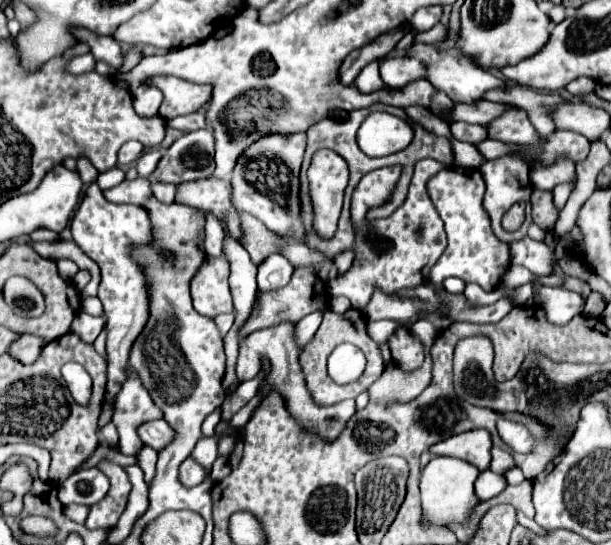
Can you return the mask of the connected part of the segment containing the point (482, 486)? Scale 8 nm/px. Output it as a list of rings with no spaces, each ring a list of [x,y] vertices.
[[[492,470],[482,472],[478,476],[478,480],[476,480],[476,494],[482,500],[498,496],[504,488],[506,488],[506,478],[500,476],[500,474],[496,474],[496,472],[492,472]]]

